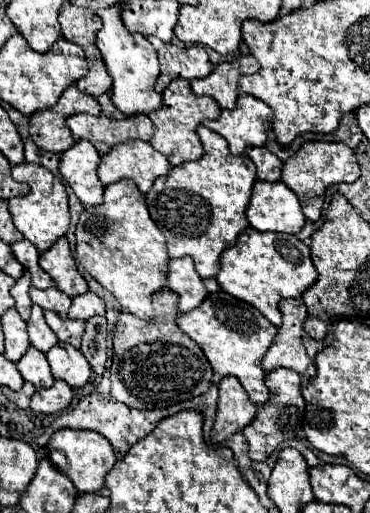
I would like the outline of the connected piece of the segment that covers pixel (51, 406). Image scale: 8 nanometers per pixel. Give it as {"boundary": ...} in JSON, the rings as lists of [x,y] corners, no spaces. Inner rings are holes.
{"boundary":[[[54,381],[54,385],[50,389],[42,389],[42,391],[34,393],[30,407],[36,413],[52,415],[52,413],[66,409],[72,401],[72,395],[74,395],[74,391],[70,387],[66,387],[66,383]]]}

